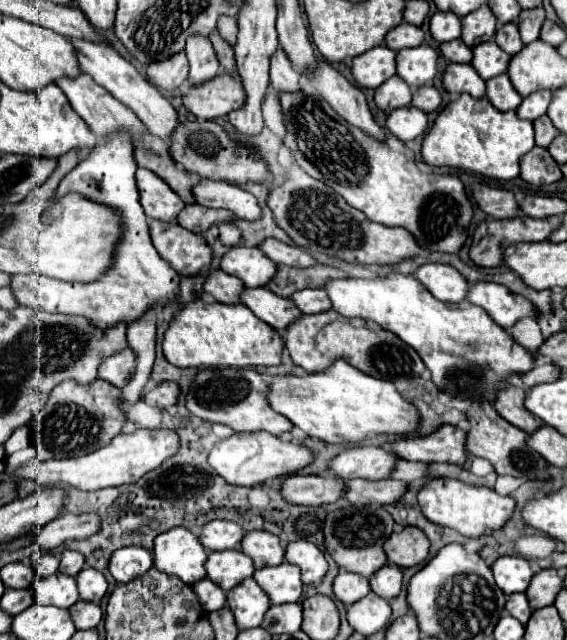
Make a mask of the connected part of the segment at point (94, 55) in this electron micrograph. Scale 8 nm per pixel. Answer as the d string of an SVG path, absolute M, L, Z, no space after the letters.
M73 40L73 44L77 46L77 56L81 62L81 70L85 74L89 74L99 86L103 86L107 92L111 92L119 102L129 106L141 118L141 122L147 126L147 130L153 136L159 136L163 140L173 138L173 132L179 124L177 110L171 106L171 102L155 86L151 86L135 70L135 66L131 62L127 62L115 48L105 46L105 44L93 44L89 40Z

